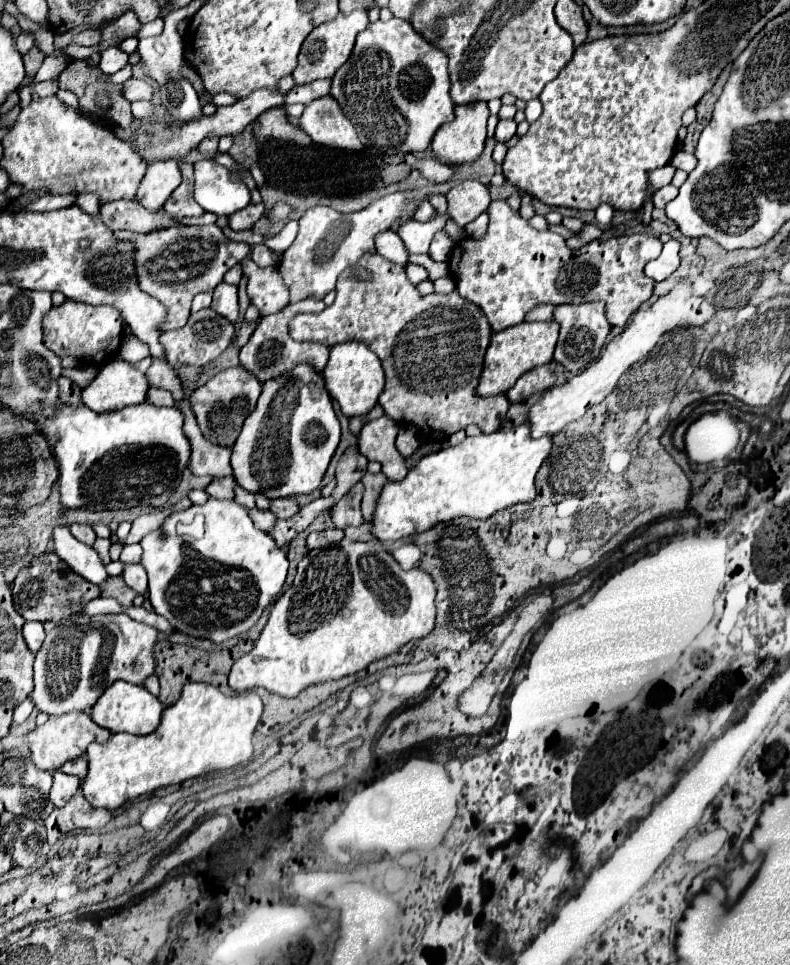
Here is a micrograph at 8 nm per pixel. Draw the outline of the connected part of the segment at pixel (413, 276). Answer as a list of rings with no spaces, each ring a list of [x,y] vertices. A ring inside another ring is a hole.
[[[408,264],[408,266],[406,266],[406,276],[408,276],[408,280],[416,286],[416,284],[420,284],[422,280],[428,278],[428,272],[426,272],[426,268],[422,268],[422,266]]]

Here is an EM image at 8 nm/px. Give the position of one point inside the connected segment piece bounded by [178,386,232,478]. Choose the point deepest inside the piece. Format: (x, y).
(206, 458)

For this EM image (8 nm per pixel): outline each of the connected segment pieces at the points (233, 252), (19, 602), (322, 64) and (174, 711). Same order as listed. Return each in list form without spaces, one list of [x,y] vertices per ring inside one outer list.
[[[172,226],[160,228],[150,234],[134,234],[134,232],[114,232],[120,240],[132,240],[136,246],[136,274],[140,280],[140,288],[150,296],[158,298],[166,310],[168,318],[162,330],[180,328],[186,324],[190,316],[190,302],[200,292],[214,290],[228,268],[242,262],[250,246],[246,242],[232,242],[224,236],[224,232],[216,226]]]
[[[52,552],[40,554],[32,558],[28,568],[24,568],[16,580],[12,582],[12,598],[14,608],[24,620],[38,620],[38,622],[54,622],[60,624],[62,620],[72,618],[72,614],[78,614],[84,604],[100,596],[100,588],[82,576],[78,576],[72,568],[66,572],[60,570],[60,558]]]
[[[354,10],[352,14],[338,14],[336,20],[320,24],[318,28],[314,28],[308,38],[302,44],[300,50],[300,58],[298,58],[298,66],[294,70],[294,84],[310,84],[314,80],[320,78],[332,78],[336,74],[336,70],[348,60],[348,56],[352,54],[354,48],[354,38],[358,32],[362,32],[368,26],[368,14],[366,10]]]
[[[188,682],[180,700],[166,708],[166,718],[148,736],[112,734],[108,742],[92,742],[86,750],[88,774],[82,780],[84,798],[94,808],[118,810],[128,800],[164,786],[180,784],[208,772],[228,770],[252,760],[252,736],[264,704],[256,692],[224,696],[204,682]]]

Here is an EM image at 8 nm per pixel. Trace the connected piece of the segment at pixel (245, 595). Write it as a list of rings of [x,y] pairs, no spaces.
[[[208,498],[202,506],[190,506],[184,512],[170,514],[158,530],[140,540],[140,546],[144,550],[140,564],[148,572],[148,598],[154,612],[164,616],[174,630],[214,644],[248,632],[264,608],[280,594],[288,572],[286,552],[266,532],[254,528],[246,508],[234,500]]]

